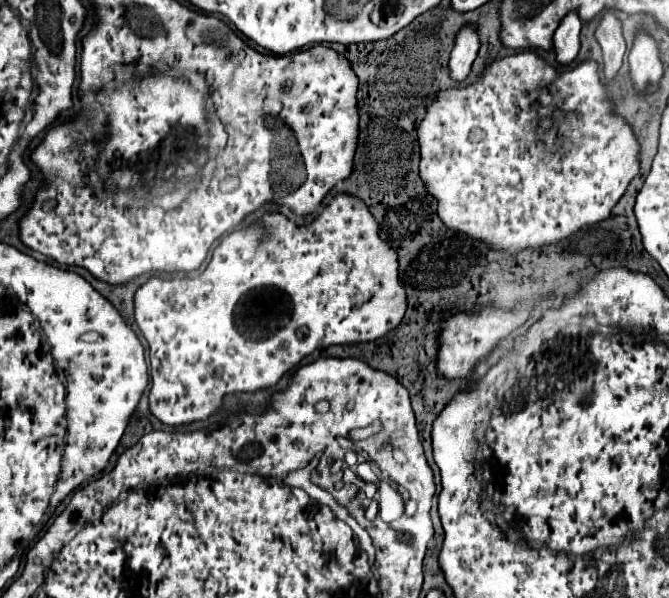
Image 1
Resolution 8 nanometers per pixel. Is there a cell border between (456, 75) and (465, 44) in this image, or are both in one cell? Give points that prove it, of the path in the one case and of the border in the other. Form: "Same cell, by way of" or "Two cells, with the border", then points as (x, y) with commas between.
Same cell, by way of (456, 60)

